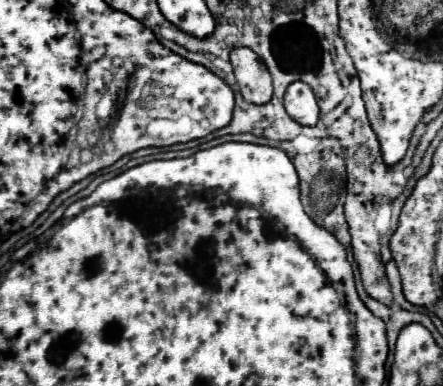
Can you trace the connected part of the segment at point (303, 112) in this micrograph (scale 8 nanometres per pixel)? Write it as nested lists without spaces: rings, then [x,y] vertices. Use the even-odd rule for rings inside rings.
[[[296,80],[286,88],[284,108],[296,122],[300,122],[304,126],[314,126],[320,116],[318,102],[314,98],[312,88],[308,84],[304,84],[302,80]]]

